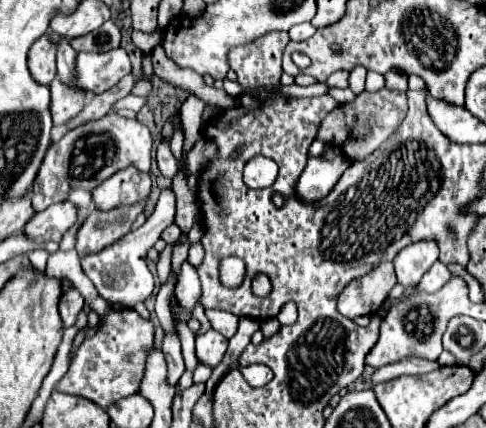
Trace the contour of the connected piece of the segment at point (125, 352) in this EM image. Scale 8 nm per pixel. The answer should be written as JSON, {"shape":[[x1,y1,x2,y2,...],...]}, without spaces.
{"shape":[[134,309,108,311,104,325,94,337,86,337,74,351,68,373,56,383,56,391,88,397,102,409,108,409,122,397,136,395,144,377,146,357,154,349,154,325,142,319]]}

